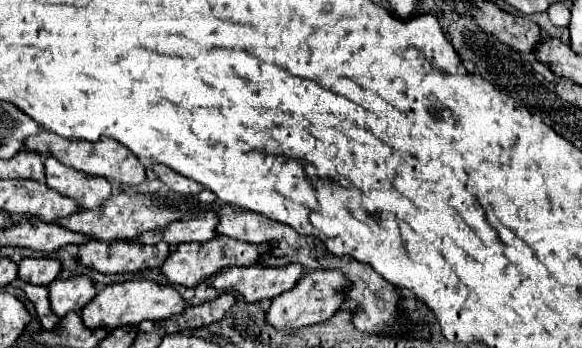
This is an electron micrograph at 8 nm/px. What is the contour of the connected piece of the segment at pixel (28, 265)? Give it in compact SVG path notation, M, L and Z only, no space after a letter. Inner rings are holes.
M27 257L27 259L19 261L19 279L27 281L31 285L49 285L51 281L55 281L59 277L59 273L61 273L59 259Z

